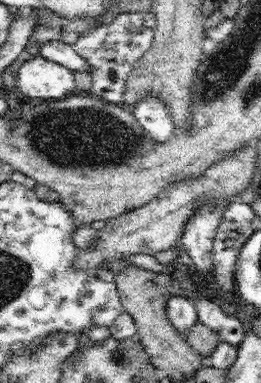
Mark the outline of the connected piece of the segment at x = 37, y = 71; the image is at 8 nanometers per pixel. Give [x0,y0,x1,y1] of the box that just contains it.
[17,55,76,99]

